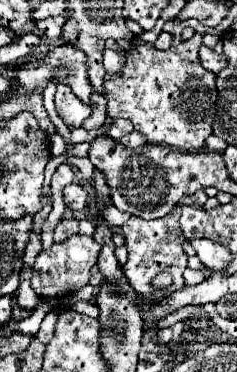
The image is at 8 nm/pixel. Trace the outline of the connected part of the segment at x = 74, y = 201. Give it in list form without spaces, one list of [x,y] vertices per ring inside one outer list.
[[[69,184],[63,188],[63,200],[65,200],[65,206],[71,208],[73,212],[83,210],[87,206],[87,192],[83,186]]]

